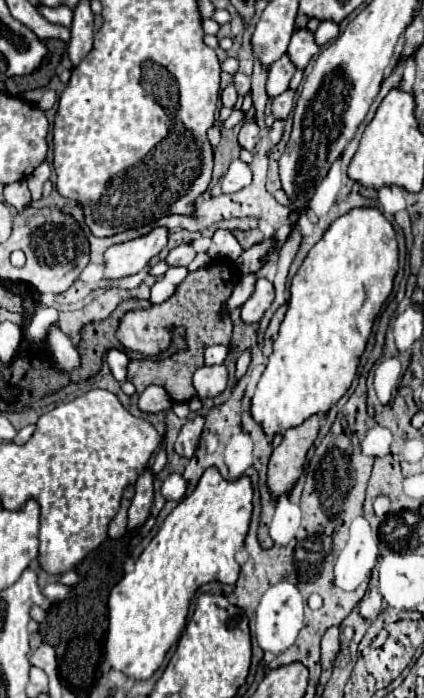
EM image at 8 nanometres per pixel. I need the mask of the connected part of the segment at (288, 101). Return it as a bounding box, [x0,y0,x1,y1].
[272,90,294,120]

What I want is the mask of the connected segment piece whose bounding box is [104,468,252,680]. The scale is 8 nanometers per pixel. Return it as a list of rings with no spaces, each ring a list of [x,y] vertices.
[[[208,468],[196,490],[186,496],[164,520],[158,534],[152,542],[142,550],[140,558],[134,564],[134,570],[128,572],[110,592],[108,598],[108,636],[106,636],[106,664],[114,670],[124,672],[132,680],[148,680],[164,662],[170,646],[180,638],[186,616],[190,608],[190,600],[194,592],[212,580],[222,584],[234,584],[238,580],[240,566],[236,562],[236,552],[244,546],[244,538],[248,532],[252,516],[252,484],[248,476],[242,476],[234,482],[224,480],[216,468]]]

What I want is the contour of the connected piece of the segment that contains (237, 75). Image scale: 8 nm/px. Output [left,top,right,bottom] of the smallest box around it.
[232,72,250,96]

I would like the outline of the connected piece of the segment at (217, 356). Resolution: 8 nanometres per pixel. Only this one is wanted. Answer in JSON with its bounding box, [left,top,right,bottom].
[204,344,228,366]

